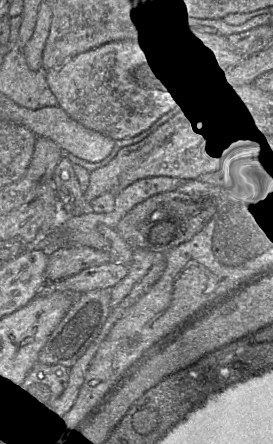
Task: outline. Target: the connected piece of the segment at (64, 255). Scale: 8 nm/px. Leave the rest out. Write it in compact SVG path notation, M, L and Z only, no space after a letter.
M65 246L47 261L45 276L48 284L73 277L85 269L112 262L110 255L92 247Z

